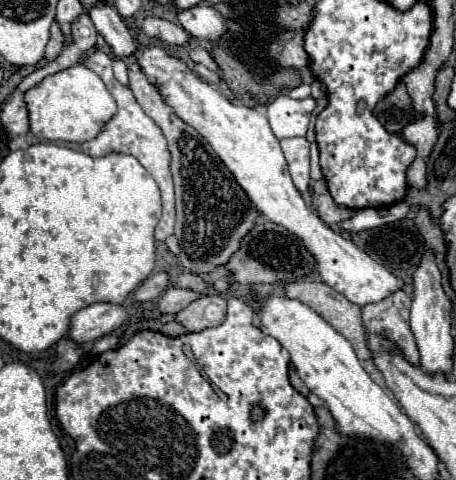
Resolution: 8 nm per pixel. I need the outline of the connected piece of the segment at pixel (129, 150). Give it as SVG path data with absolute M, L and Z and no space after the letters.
M95 51L95 53L87 55L83 65L93 69L105 81L105 85L111 91L111 95L115 97L119 109L117 109L117 115L105 125L105 131L99 137L95 137L93 141L83 143L81 151L91 155L91 157L103 157L103 155L109 155L109 153L133 155L147 169L147 173L157 181L159 191L161 191L161 201L163 201L163 215L161 215L159 225L155 229L155 239L165 241L169 235L173 235L173 225L175 225L175 197L173 197L173 177L171 177L171 171L169 171L167 141L165 141L163 133L159 131L159 127L143 113L139 103L135 101L133 93L129 91L129 87L123 87L123 85L117 83L117 79L113 77L113 71L111 71L111 57L105 51Z

